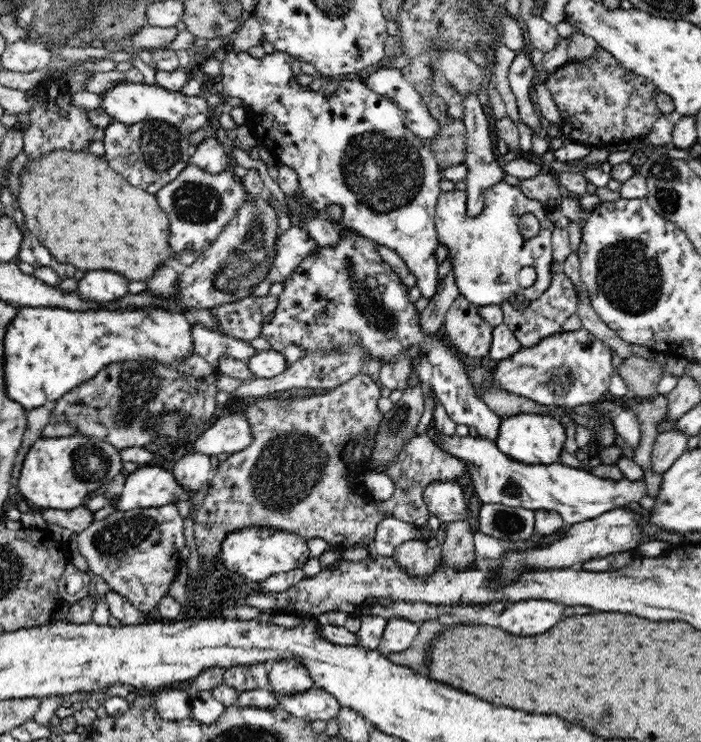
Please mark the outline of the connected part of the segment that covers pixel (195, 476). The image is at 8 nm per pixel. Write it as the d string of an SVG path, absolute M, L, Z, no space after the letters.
M192 450L176 462L173 474L177 482L194 495L212 477L211 464L208 455Z

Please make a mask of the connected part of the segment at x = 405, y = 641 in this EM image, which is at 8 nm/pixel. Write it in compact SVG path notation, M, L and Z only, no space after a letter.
M388 619L377 649L389 656L394 656L398 652L403 653L414 642L419 628L420 624L416 622Z

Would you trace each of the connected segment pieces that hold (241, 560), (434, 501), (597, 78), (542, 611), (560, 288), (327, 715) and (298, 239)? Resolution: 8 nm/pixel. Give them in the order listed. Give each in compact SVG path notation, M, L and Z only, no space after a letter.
M253 527L230 534L223 543L221 562L230 573L240 578L247 577L254 582L262 582L269 576L301 568L310 556L307 542L296 534L276 531L268 527Z
M447 481L427 486L423 500L431 515L443 522L473 519L464 490L457 483Z
M598 47L594 58L590 60L564 64L554 74L549 75L544 83L562 116L562 122L555 128L562 130L565 140L585 144L591 148L616 146L634 138L644 138L650 133L656 120L662 117L662 113L656 107L656 96L660 94L658 87L647 78L620 67L612 54L604 48Z
M535 599L510 603L500 614L500 628L516 636L544 634L560 622L564 608L552 601Z
M562 271L554 273L552 282L538 298L530 302L524 310L514 309L508 301L501 304L503 310L503 324L506 325L523 347L530 348L542 342L544 338L552 336L568 328L575 322L577 314L578 292L570 278Z
M312 688L298 694L275 694L280 706L290 714L311 723L314 720L337 718L341 704L337 698L320 688Z
M297 225L282 231L276 240L275 262L272 264L271 272L266 276L266 281L272 284L284 282L303 261L318 252L320 247L304 227Z

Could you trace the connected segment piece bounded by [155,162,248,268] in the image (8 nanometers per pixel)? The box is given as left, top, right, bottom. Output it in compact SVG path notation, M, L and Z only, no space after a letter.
M190 162L170 184L162 186L155 196L158 204L170 219L170 249L178 258L178 267L191 266L220 234L236 210L248 197L240 182L234 180L234 172L224 170L210 174Z

